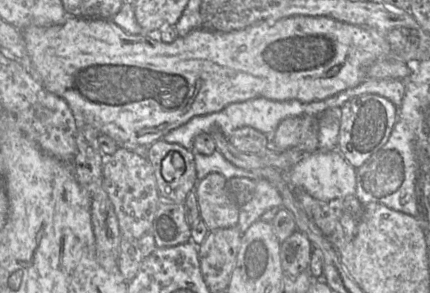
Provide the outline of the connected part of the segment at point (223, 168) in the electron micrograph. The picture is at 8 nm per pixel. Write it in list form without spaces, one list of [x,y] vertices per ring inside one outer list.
[[[217,149],[209,156],[194,152],[194,160],[198,181],[204,179],[209,173],[222,174],[227,180],[233,177],[245,177],[255,181],[264,179],[254,171],[233,165]]]

